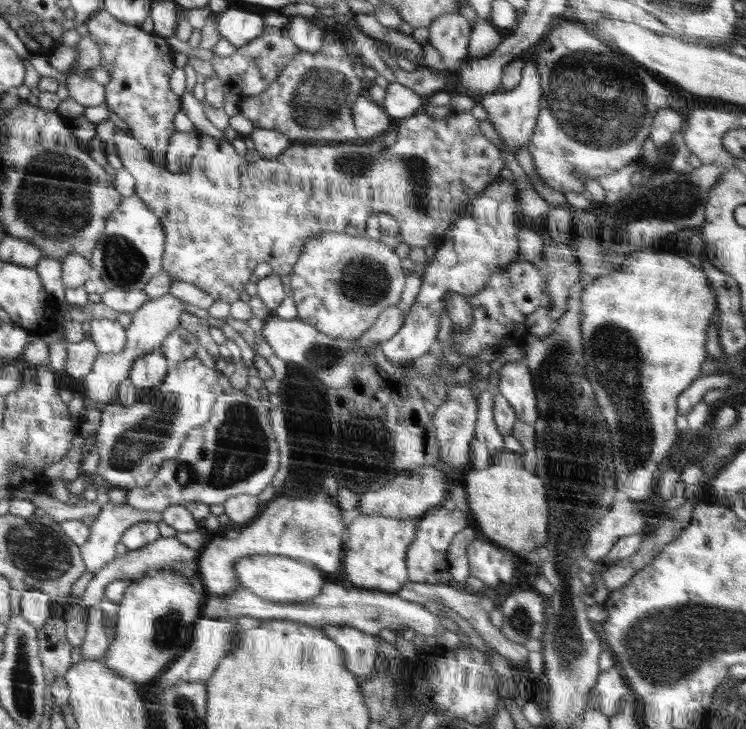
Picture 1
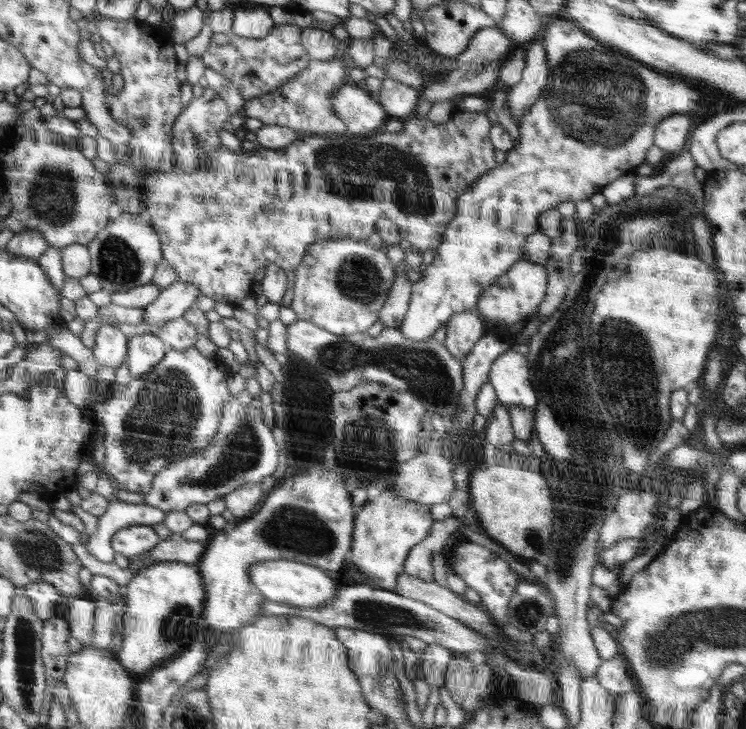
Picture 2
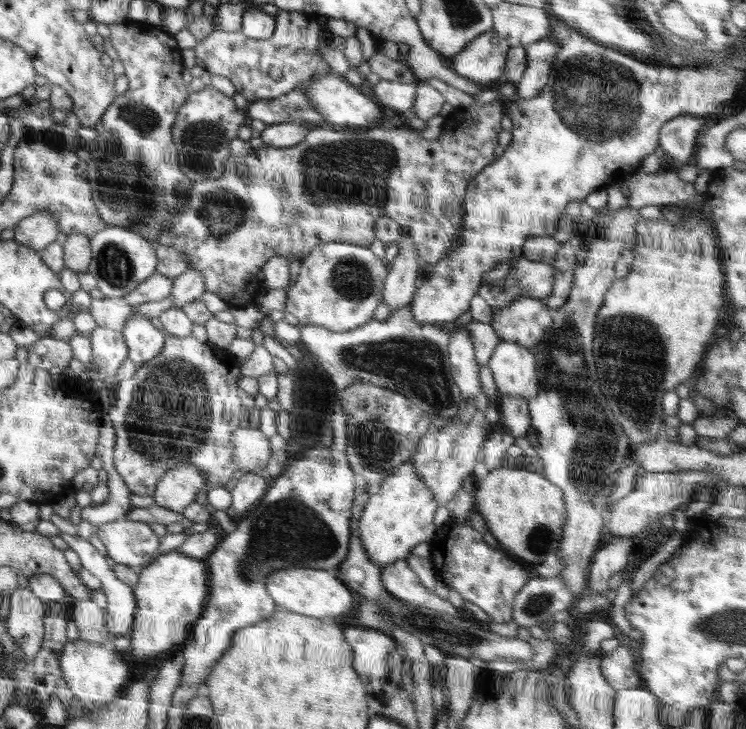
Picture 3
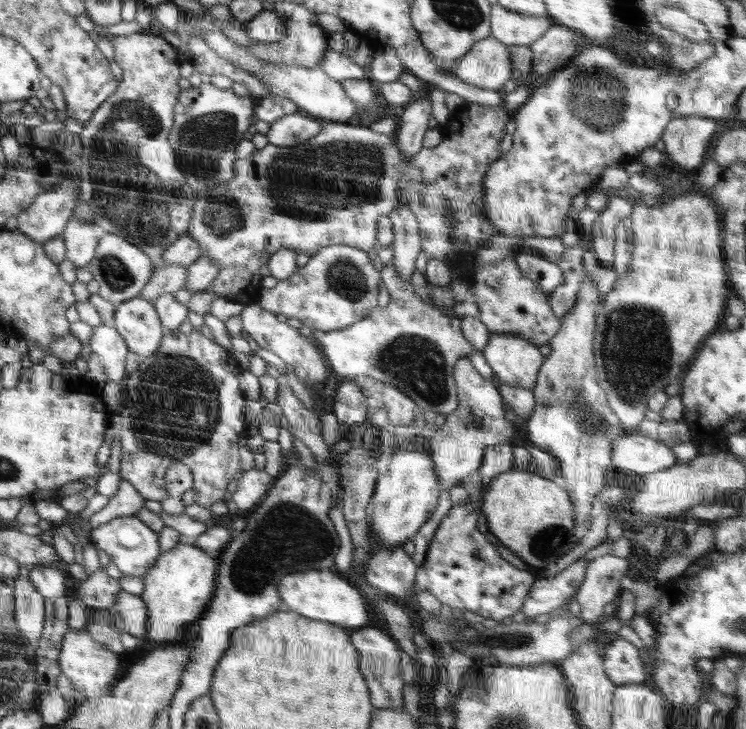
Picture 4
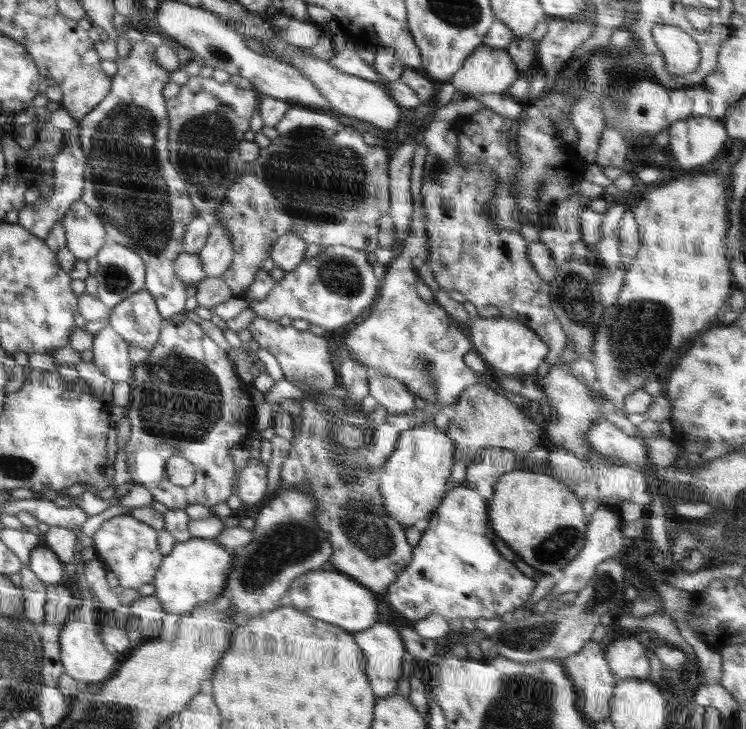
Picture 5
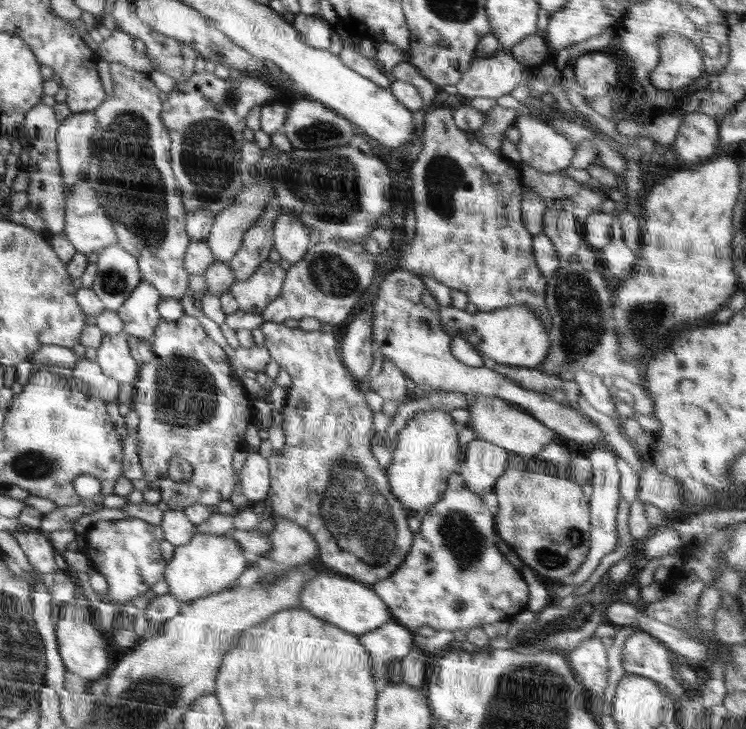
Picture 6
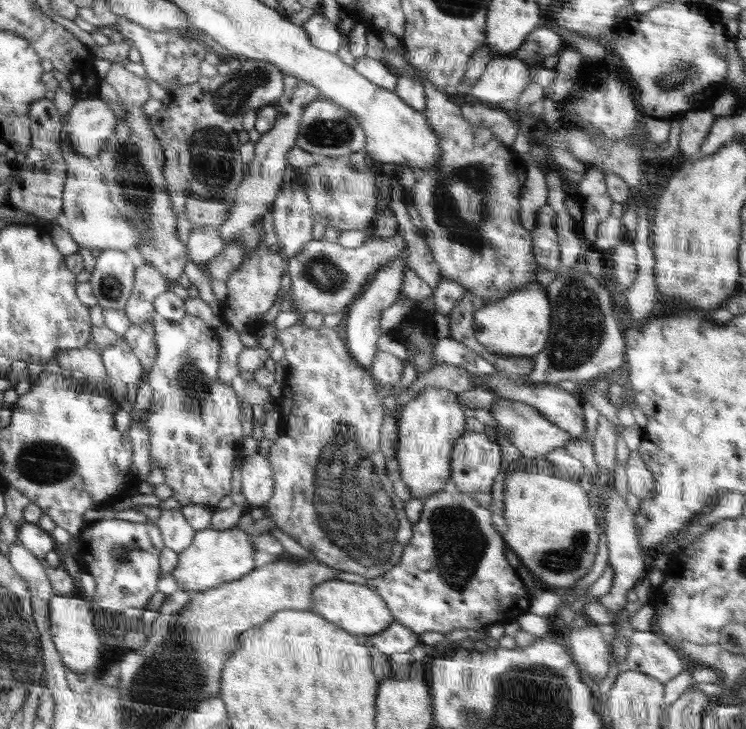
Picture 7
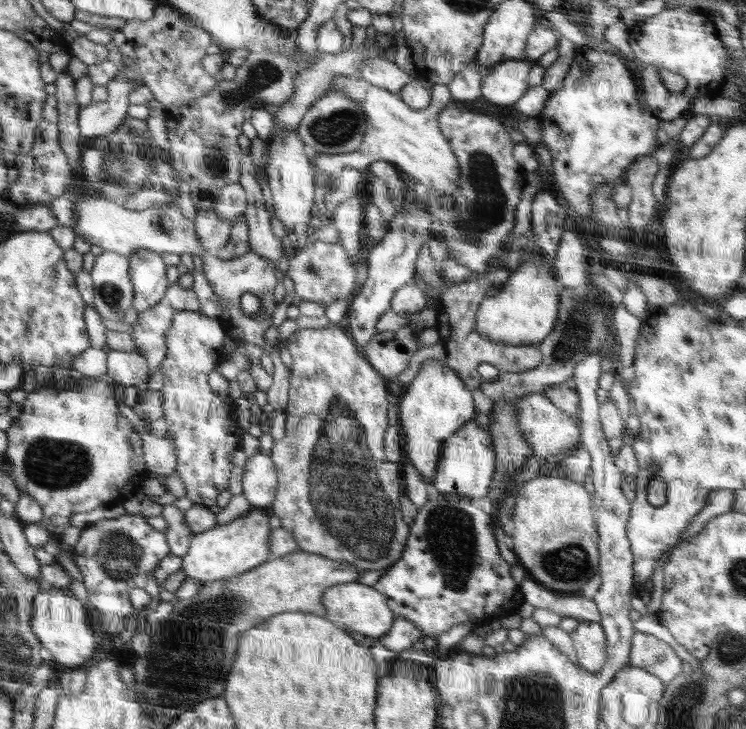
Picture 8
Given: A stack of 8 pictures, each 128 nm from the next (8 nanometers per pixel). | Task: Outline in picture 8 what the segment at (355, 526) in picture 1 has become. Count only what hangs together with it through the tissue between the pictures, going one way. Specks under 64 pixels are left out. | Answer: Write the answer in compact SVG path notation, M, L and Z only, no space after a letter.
M424 360L416 379L399 398L399 425L403 458L410 460L424 482L432 482L445 440L474 420L471 391L446 366L446 360Z

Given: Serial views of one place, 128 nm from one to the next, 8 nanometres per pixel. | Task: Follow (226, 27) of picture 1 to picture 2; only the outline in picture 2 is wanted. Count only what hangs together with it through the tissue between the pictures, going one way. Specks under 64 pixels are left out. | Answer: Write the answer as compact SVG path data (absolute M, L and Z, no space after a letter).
M239 8L233 9L234 21L232 21L232 30L238 36L245 38L264 38L275 26L270 13L265 8Z

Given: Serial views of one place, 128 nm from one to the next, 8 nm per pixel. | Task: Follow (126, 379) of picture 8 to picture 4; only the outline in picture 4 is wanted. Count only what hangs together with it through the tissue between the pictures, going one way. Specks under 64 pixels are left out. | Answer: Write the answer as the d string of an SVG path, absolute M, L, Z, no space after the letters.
M100 325L94 328L94 334L88 339L92 352L98 356L100 365L108 381L124 382L126 374L126 341L122 335L110 325Z

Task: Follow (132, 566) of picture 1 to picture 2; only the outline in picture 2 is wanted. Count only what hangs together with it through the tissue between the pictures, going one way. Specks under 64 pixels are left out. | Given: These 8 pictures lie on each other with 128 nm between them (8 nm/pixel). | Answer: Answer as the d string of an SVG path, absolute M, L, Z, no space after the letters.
M173 533L168 539L161 540L152 549L146 551L145 566L156 562L184 562L195 565L201 559L208 540L203 542L190 542L184 540L178 533Z

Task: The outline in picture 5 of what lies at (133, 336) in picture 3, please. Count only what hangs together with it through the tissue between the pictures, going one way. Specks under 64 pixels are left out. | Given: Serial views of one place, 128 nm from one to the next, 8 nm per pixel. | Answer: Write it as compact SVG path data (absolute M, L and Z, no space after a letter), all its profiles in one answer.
M145 289L133 293L111 309L109 326L127 343L151 348L158 342L163 319L154 298Z

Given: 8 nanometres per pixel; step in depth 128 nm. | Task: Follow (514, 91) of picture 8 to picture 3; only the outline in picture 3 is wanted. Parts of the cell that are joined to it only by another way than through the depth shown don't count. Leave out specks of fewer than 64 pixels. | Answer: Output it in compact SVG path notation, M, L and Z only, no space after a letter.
M492 28L478 35L453 57L453 71L480 84L488 84L504 73L510 50L510 44Z

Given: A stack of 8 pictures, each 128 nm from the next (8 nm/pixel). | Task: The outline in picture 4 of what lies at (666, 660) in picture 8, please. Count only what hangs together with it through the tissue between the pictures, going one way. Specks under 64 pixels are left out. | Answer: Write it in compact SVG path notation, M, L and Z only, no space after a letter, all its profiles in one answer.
M622 637L606 646L603 670L615 685L641 684L647 671L636 646Z

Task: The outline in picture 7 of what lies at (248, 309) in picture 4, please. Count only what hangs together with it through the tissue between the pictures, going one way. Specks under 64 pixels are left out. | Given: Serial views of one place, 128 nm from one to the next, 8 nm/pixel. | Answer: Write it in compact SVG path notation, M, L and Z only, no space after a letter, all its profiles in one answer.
M297 322L285 330L278 330L274 326L272 326L272 330L274 330L276 340L280 340L280 344L284 346L284 358L288 362L285 382L287 401L277 405L280 413L280 437L272 443L267 457L274 474L274 490L270 500L264 506L266 515L274 521L276 528L294 538L300 546L309 550L319 562L338 571L360 574L367 579L382 576L382 574L398 564L404 547L412 538L413 525L407 520L407 515L404 511L405 501L394 493L394 487L392 486L392 481L388 478L385 466L386 458L381 452L380 428L383 423L383 417L387 412L386 407L375 392L375 389L379 386L373 380L370 370L358 366L358 362L350 356L348 346L338 335L336 327L330 328L322 325L316 328L308 328L303 322Z

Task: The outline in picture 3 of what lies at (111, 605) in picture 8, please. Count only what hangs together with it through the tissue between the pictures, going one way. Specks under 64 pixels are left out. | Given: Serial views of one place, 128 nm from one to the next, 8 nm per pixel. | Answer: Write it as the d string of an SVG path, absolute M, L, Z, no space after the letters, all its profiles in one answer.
M120 518L98 526L106 554L118 564L141 569L157 557L160 538L148 523Z

